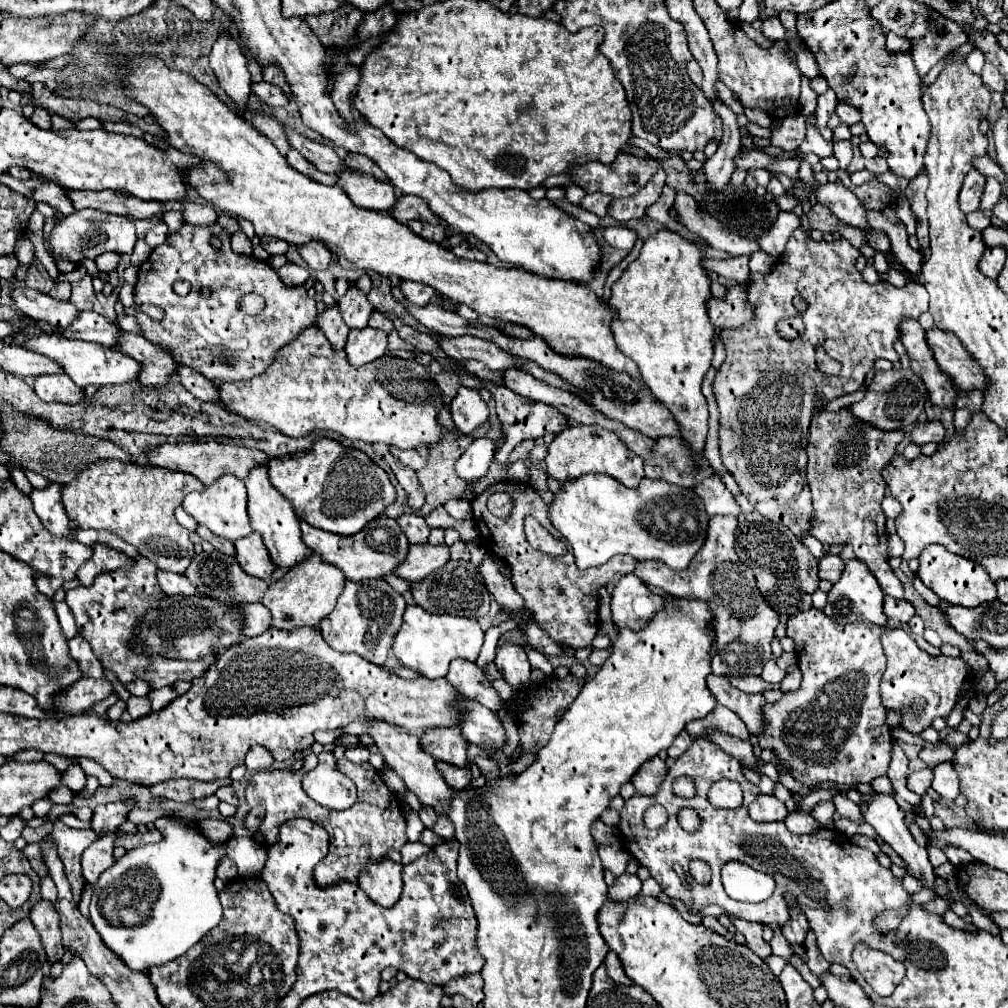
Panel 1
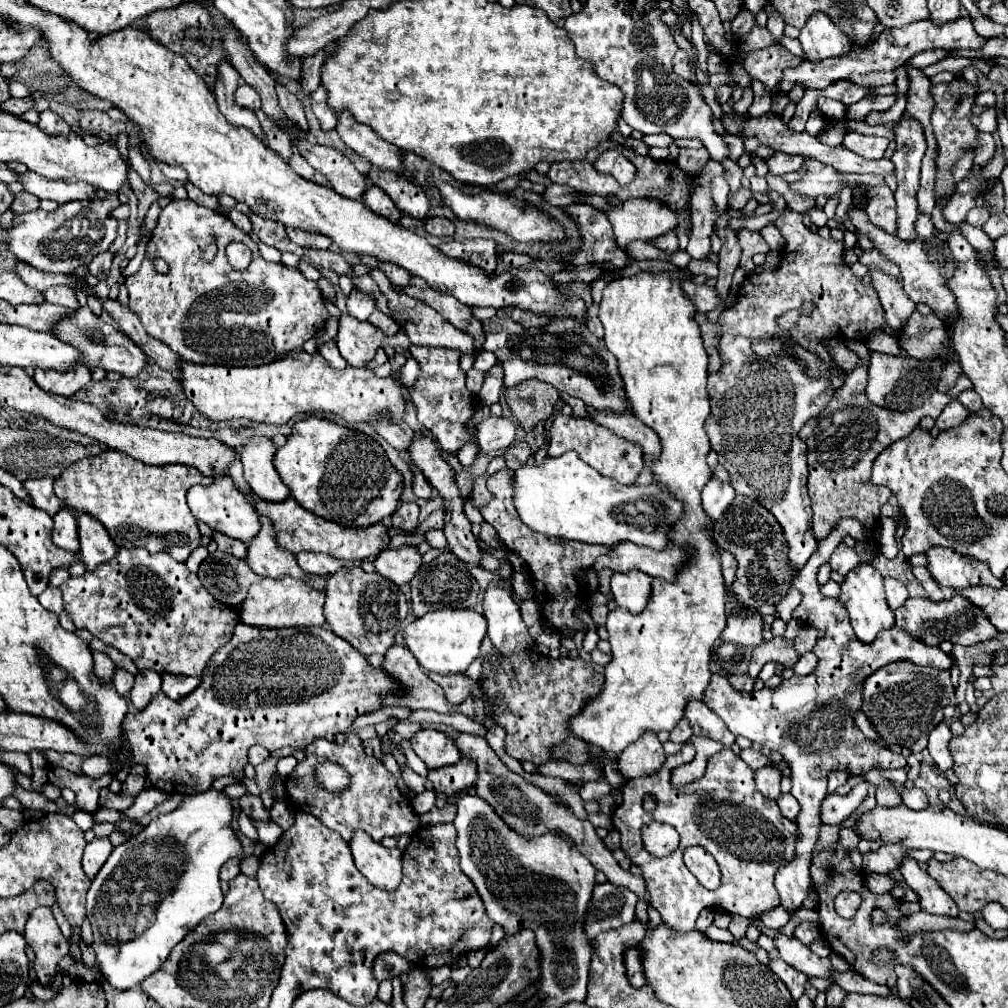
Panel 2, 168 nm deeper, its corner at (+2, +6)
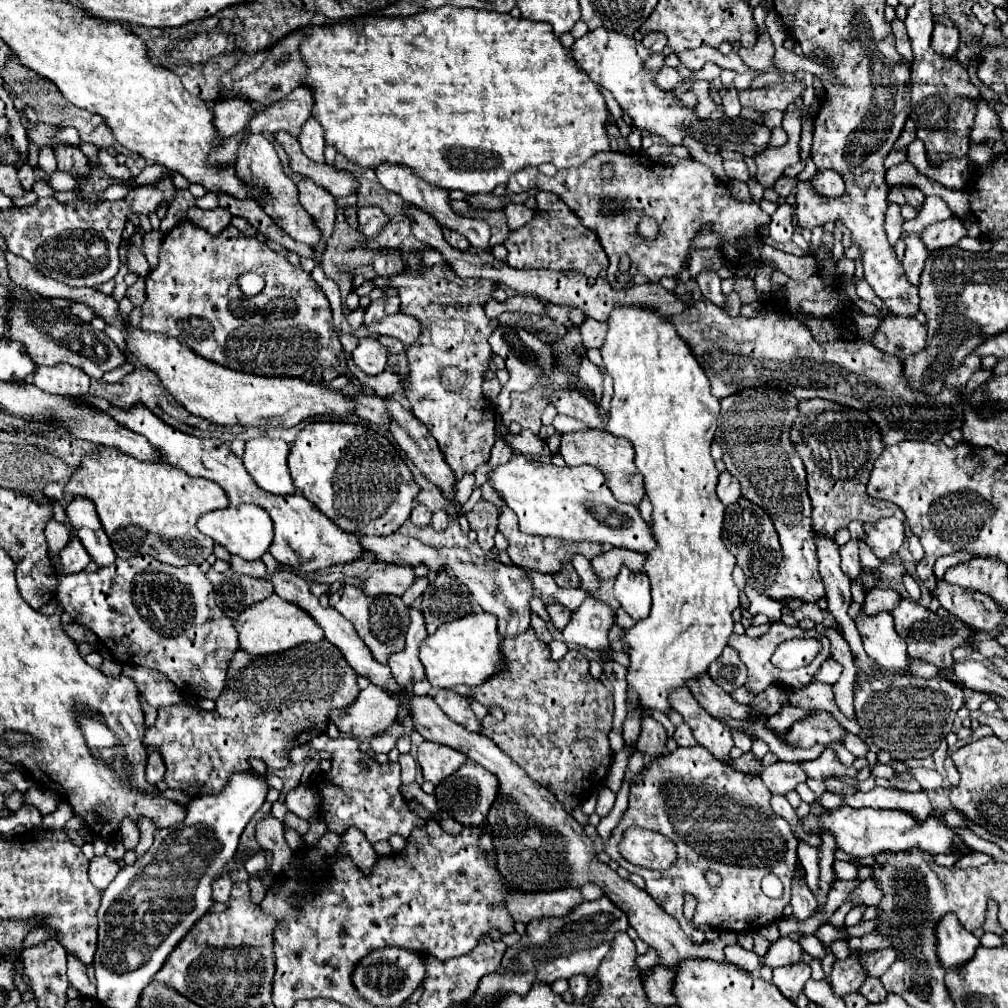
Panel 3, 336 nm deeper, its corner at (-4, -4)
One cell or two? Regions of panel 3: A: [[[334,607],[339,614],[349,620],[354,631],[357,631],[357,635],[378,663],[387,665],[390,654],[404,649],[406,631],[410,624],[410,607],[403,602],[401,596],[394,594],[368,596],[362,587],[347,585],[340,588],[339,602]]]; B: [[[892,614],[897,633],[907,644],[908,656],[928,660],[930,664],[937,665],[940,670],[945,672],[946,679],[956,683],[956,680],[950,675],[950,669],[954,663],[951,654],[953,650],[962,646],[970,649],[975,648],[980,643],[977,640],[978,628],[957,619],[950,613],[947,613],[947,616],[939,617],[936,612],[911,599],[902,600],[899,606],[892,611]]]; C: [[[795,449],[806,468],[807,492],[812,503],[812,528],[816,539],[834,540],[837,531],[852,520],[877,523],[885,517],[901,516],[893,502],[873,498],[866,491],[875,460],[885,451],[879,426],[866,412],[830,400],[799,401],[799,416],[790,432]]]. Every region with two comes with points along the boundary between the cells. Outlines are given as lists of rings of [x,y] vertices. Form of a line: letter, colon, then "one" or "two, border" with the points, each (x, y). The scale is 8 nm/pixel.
A: one
B: one
C: one

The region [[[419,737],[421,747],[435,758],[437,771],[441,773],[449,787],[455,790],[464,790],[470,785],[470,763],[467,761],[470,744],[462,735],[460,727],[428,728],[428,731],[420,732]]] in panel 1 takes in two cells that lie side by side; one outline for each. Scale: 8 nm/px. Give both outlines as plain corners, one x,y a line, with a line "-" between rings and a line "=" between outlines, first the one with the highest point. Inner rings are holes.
460,727
428,728
419,734
421,747
436,761
447,762
453,766
470,765
468,760
469,741
464,738
=
436,761
437,771
441,773
447,785
455,790
464,790
470,785
470,765
459,767
447,762

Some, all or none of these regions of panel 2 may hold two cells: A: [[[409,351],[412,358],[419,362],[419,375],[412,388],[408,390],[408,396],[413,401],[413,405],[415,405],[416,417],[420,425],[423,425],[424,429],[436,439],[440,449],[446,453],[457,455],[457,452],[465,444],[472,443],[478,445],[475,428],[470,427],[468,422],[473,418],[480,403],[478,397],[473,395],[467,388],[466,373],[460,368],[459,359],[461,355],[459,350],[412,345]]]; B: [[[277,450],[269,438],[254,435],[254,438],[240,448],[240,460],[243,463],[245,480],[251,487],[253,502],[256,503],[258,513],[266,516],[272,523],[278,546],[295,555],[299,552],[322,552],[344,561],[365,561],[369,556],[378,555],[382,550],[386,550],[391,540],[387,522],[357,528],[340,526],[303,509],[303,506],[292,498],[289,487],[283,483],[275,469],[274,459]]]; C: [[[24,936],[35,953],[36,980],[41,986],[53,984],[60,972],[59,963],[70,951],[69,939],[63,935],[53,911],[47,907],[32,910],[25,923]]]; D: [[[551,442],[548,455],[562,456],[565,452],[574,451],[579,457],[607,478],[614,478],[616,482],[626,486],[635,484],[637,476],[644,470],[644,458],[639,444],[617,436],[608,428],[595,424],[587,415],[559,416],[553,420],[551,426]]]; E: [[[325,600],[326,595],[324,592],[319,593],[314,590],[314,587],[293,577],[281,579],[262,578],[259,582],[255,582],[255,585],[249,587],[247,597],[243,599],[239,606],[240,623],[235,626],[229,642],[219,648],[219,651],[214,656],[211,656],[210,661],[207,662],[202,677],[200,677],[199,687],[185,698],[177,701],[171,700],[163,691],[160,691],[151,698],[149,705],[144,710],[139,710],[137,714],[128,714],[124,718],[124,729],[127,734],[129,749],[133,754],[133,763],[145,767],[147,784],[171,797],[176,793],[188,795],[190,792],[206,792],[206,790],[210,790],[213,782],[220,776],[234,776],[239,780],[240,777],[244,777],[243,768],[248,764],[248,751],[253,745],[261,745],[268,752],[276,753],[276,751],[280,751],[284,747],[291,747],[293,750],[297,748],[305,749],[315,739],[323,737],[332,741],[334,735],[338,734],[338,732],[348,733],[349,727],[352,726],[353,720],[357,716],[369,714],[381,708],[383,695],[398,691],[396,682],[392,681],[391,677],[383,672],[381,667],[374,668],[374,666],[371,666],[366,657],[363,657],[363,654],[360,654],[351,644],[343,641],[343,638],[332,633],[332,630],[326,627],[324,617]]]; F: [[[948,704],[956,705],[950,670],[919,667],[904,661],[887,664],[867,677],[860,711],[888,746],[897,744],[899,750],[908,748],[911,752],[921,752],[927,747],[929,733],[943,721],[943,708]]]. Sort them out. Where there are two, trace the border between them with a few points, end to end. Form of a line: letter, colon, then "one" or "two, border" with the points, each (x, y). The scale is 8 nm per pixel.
A: one
B: two, border (252, 493), (261, 499), (270, 501), (284, 500), (290, 495)
C: one
D: one
E: two, border (240, 623), (268, 628), (324, 624)
F: one

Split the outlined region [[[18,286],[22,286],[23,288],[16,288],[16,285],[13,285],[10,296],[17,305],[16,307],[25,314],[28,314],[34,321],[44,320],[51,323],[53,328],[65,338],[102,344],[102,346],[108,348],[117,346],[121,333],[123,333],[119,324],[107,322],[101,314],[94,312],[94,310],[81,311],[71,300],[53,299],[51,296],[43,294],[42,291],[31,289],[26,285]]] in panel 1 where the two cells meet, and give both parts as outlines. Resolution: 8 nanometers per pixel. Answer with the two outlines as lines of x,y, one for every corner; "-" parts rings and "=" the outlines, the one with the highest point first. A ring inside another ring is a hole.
26,285
12,286
11,298
16,307
28,314
33,320
44,320
53,325
53,328
69,327
81,315
81,310
71,300
53,299
42,291
31,289
=
94,310
82,311
69,327
58,327
56,330
62,337
102,344
108,348
116,347
123,333
119,324
107,322

